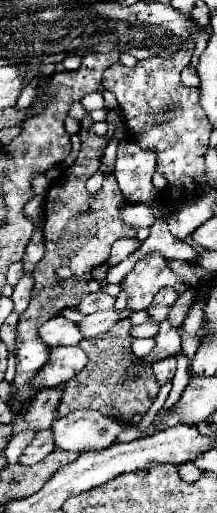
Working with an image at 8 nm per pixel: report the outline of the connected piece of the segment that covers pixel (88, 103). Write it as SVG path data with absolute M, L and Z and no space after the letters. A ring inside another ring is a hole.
M100 91L87 94L80 102L85 109L90 109L90 111L94 110L95 107L104 108L104 98Z

